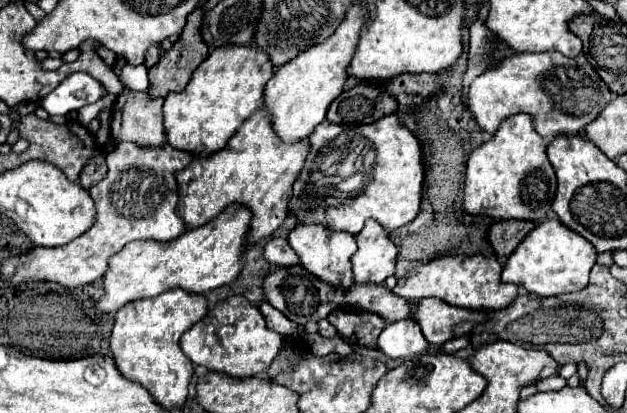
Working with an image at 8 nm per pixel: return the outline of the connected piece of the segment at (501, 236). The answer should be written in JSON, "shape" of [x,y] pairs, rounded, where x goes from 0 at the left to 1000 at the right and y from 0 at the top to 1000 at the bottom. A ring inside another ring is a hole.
{"shape":[[[799,533],[783,547],[780,586],[793,620],[812,620],[850,552],[853,542],[844,533]]]}

